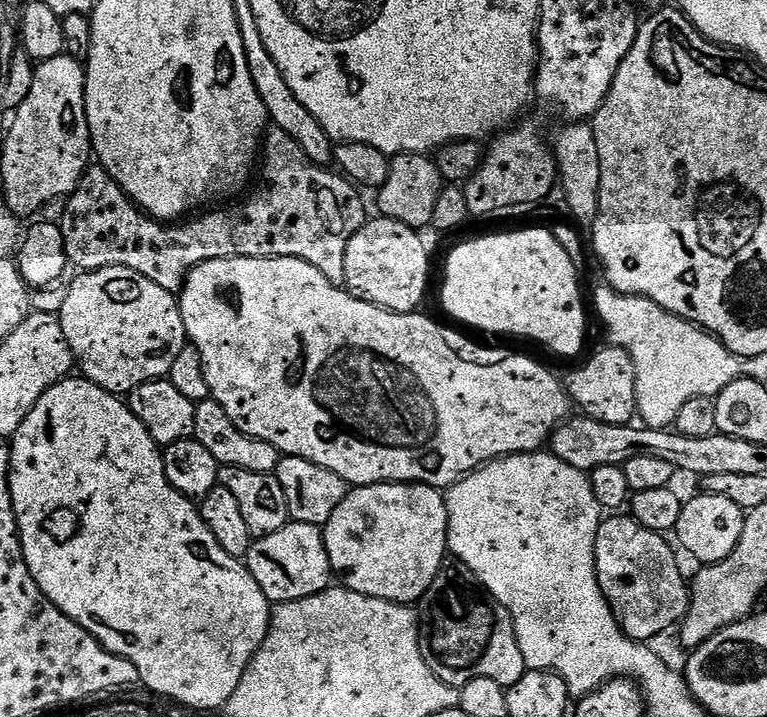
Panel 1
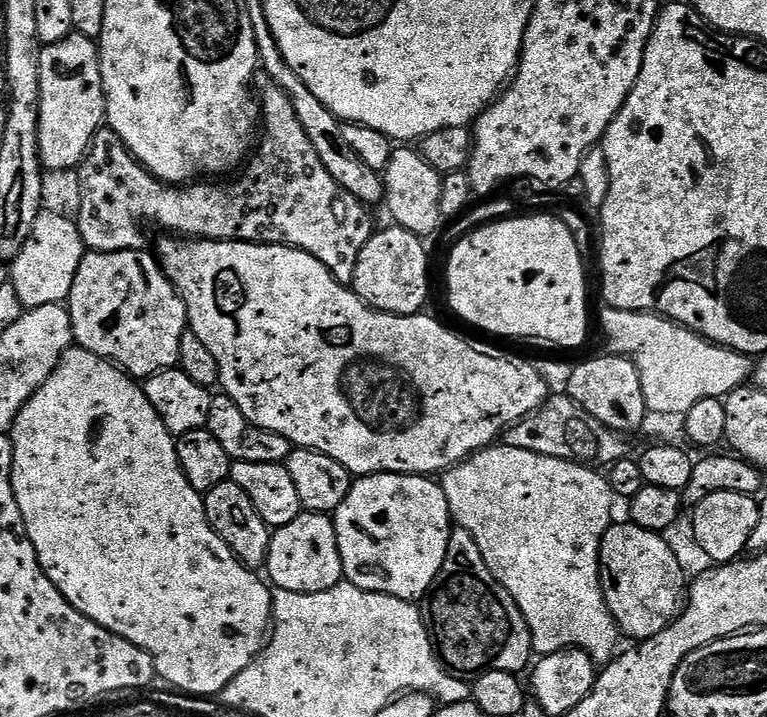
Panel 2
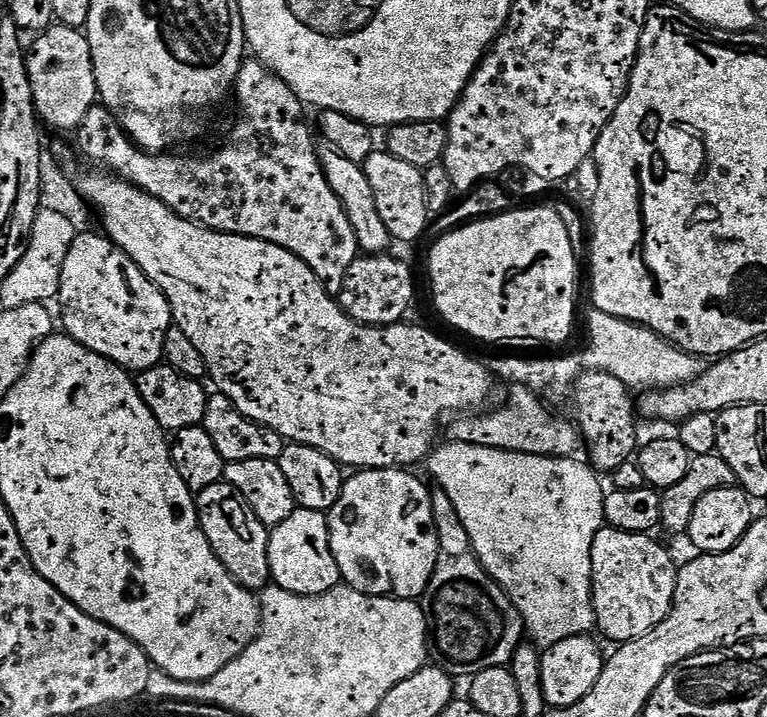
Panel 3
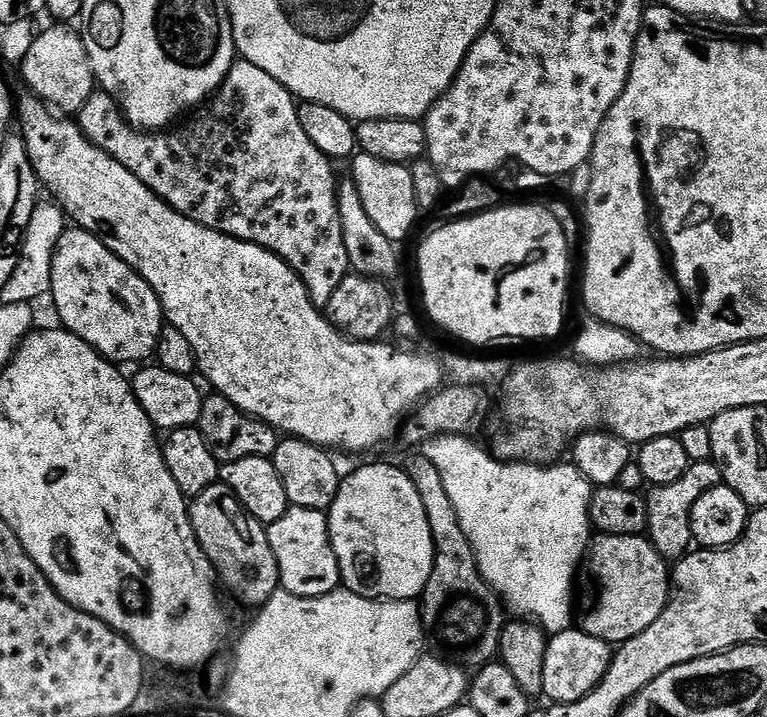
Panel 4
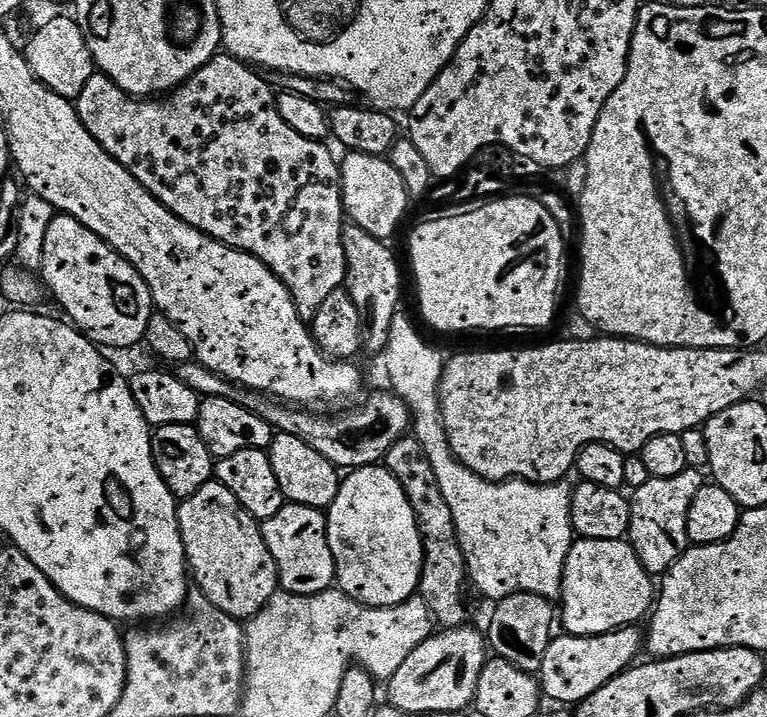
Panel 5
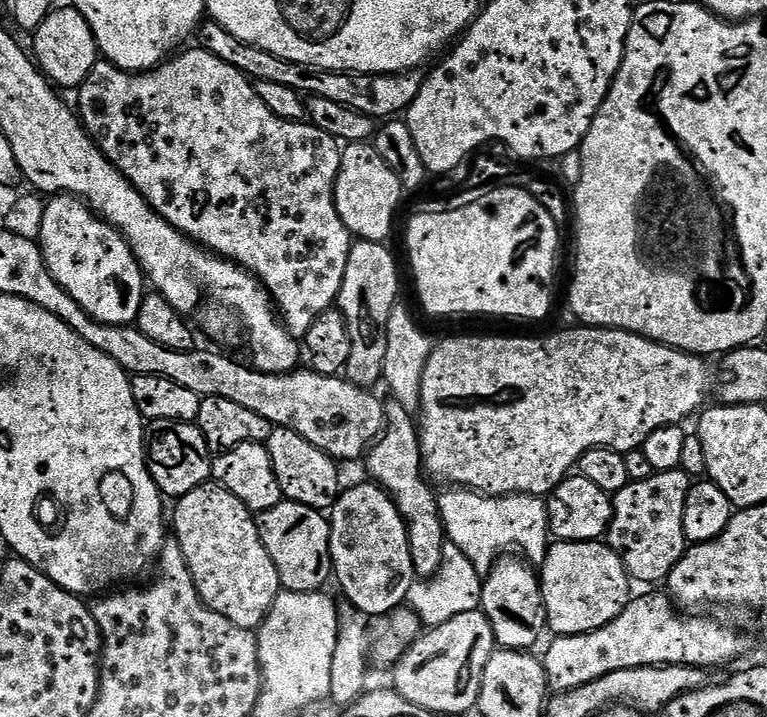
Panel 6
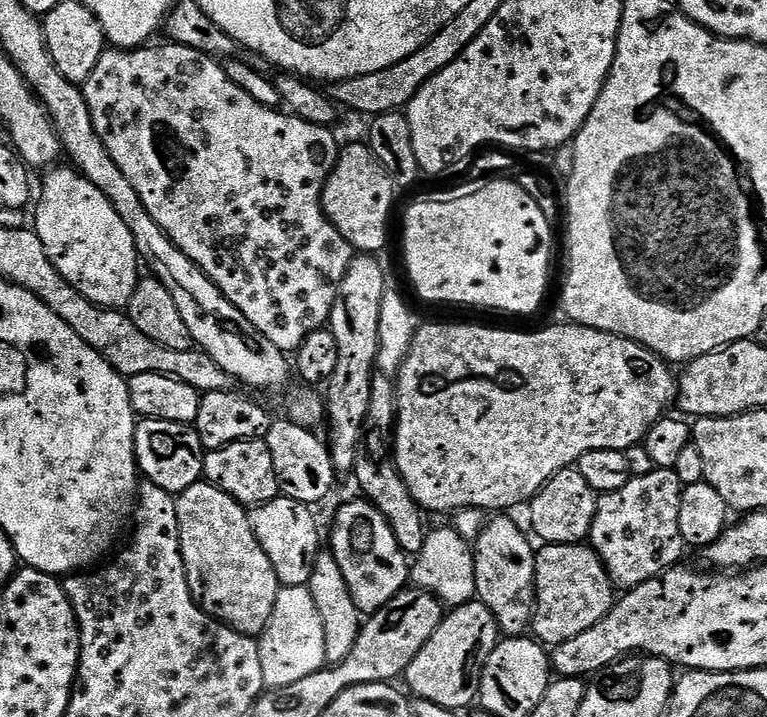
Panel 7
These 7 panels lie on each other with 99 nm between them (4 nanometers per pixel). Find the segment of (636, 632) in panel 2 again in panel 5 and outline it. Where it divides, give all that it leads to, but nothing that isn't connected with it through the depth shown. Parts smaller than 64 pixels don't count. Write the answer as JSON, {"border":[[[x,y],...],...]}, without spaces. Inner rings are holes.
{"border":[[[573,539],[572,549],[566,558],[564,577],[558,597],[558,616],[564,619],[563,631],[570,636],[601,636],[617,632],[620,628],[639,625],[654,607],[654,580],[642,566],[638,554],[627,539],[582,540]]]}

